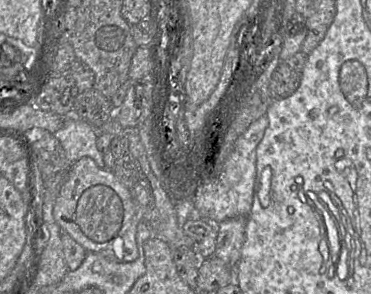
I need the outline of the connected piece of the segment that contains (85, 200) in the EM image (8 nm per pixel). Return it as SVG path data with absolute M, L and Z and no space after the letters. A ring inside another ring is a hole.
M89 157L71 164L53 207L55 222L62 233L69 234L87 252L98 253L114 262L132 262L138 258L136 232L144 214L130 189L116 179L112 170L99 168Z

